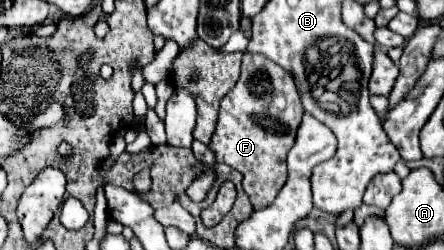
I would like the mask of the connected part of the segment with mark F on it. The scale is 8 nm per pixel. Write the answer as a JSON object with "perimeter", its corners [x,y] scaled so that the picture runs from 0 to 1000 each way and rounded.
{"perimeter":[[[552,208],[538,328],[498,400],[493,480],[471,600],[484,616],[489,648],[547,696],[547,760],[574,840],[601,832],[637,752],[646,720],[642,632],[664,576],[682,456],[660,304],[606,232]]]}

